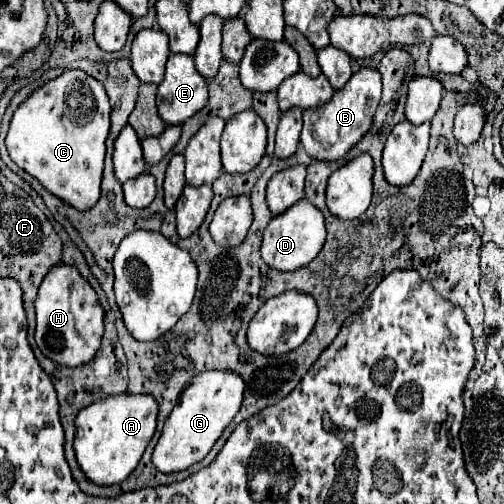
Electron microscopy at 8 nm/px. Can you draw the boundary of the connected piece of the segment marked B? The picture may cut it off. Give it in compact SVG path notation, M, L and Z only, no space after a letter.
M360 68L344 88L336 90L332 100L318 108L304 110L304 128L300 136L300 144L306 154L314 160L338 160L342 158L372 126L374 110L380 102L380 72L372 68Z

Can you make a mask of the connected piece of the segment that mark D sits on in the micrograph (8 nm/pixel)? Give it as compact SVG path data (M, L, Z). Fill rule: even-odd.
M306 198L290 206L284 214L274 216L274 220L268 224L262 236L262 260L282 272L298 270L306 264L310 264L326 240L326 228L324 228L324 216L322 212L310 204Z

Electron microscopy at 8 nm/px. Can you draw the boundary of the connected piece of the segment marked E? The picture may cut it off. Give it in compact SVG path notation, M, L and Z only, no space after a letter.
M170 54L166 62L166 76L164 82L158 86L158 96L156 96L156 106L160 118L168 126L178 126L196 112L200 112L208 102L208 84L206 80L196 72L194 60L188 54Z

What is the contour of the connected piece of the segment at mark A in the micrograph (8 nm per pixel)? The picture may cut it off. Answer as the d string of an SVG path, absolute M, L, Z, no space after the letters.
M120 394L96 400L76 416L74 450L82 472L90 482L112 486L124 482L138 466L156 432L158 406L150 394Z

